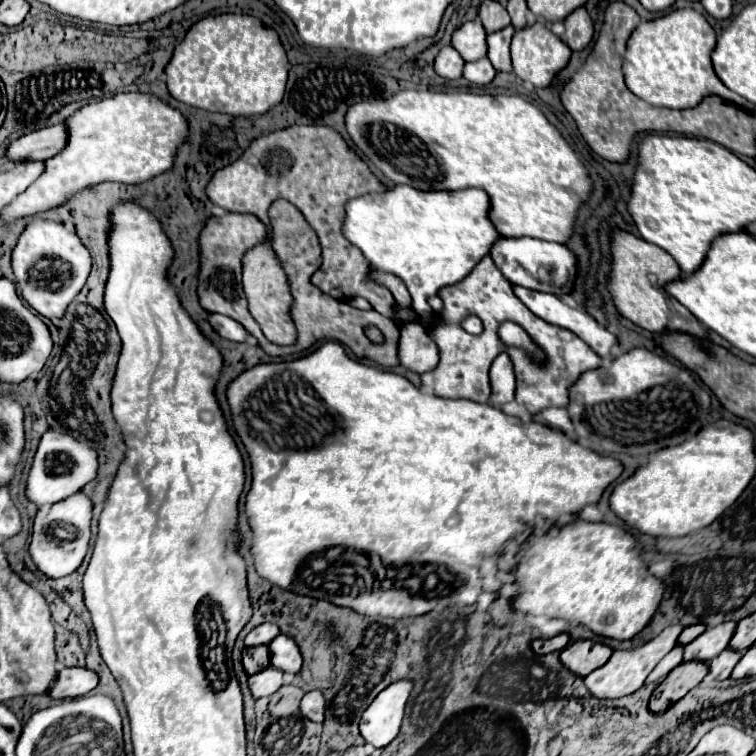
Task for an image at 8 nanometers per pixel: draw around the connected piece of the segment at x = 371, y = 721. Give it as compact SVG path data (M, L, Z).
M399 680L387 686L375 696L375 700L361 714L361 736L373 748L385 748L399 732L405 702L409 698L413 684L409 680Z

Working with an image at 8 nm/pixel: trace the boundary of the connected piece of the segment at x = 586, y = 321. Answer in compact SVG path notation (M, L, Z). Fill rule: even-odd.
M513 286L513 292L535 316L539 316L541 320L555 324L559 328L571 330L573 334L583 338L599 356L609 356L611 346L617 344L615 336L607 328L599 326L583 310L569 308L557 296L529 290L529 288L521 288L521 286Z

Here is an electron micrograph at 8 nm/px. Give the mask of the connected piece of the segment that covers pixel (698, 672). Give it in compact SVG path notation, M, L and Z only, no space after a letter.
M693 660L693 664L681 662L653 690L649 710L657 712L657 714L665 712L673 702L683 698L693 686L697 686L705 674L707 674L707 664L697 664L697 660Z

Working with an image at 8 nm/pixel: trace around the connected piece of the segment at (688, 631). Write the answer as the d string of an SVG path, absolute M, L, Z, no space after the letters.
M693 624L693 626L687 626L681 636L679 636L679 644L689 644L691 640L695 640L699 634L705 632L705 624Z

